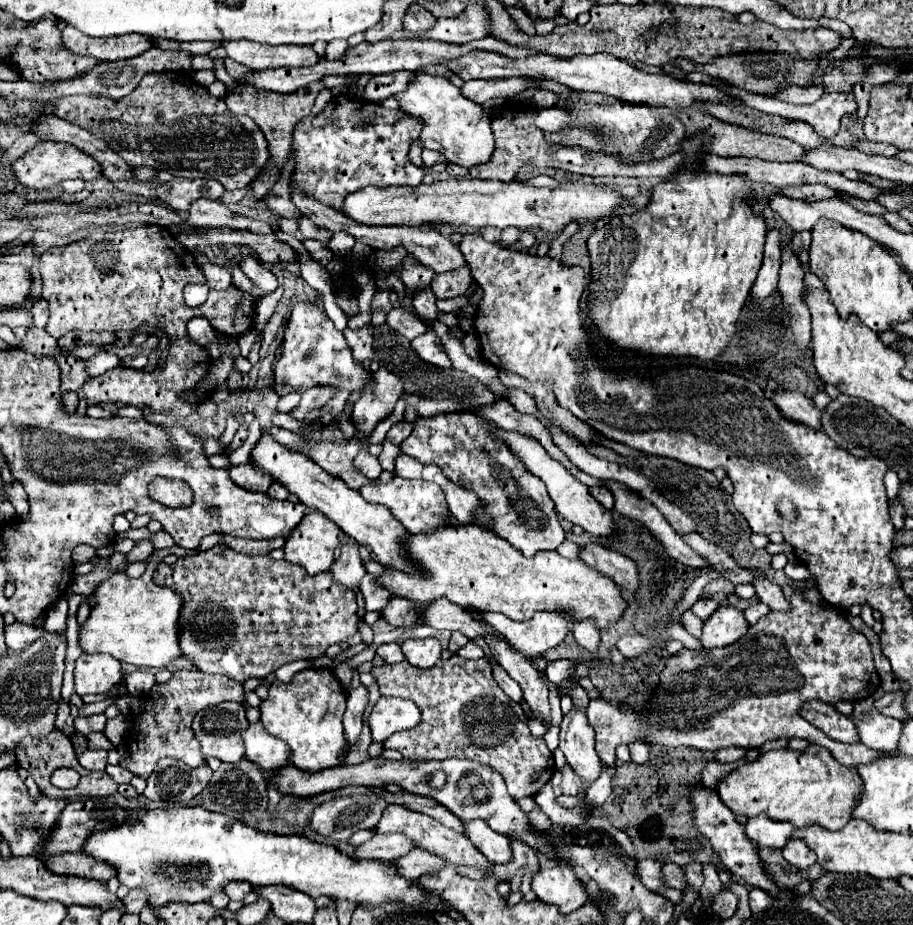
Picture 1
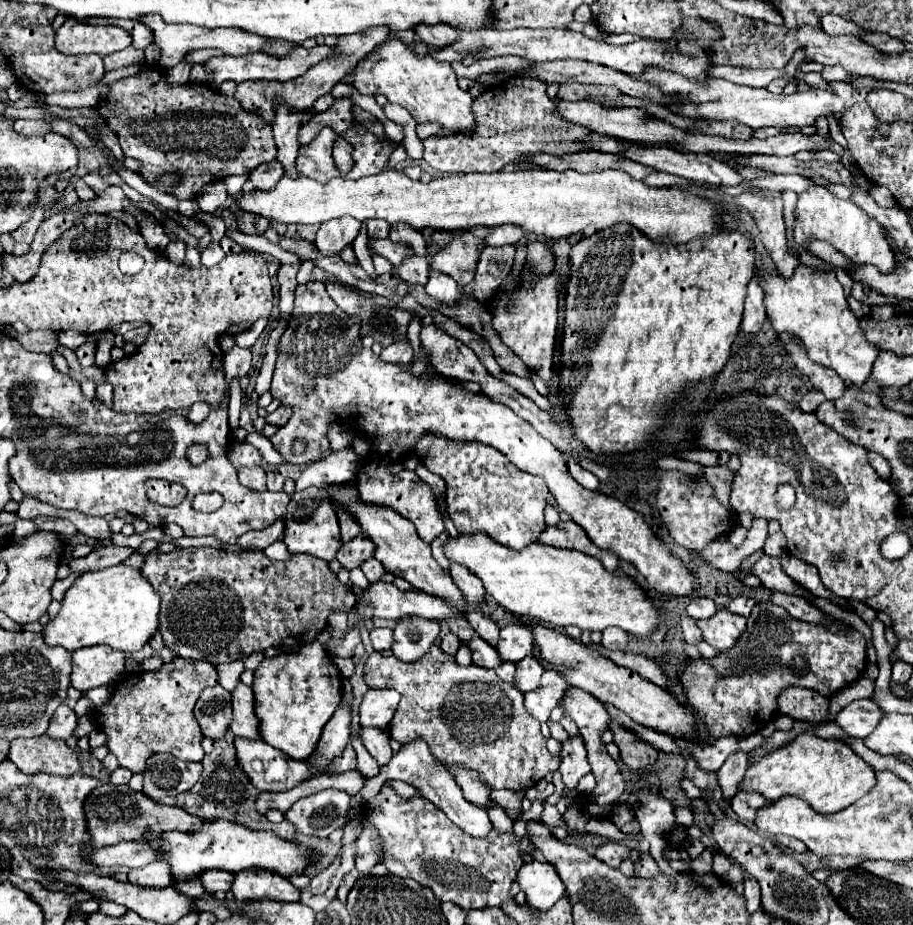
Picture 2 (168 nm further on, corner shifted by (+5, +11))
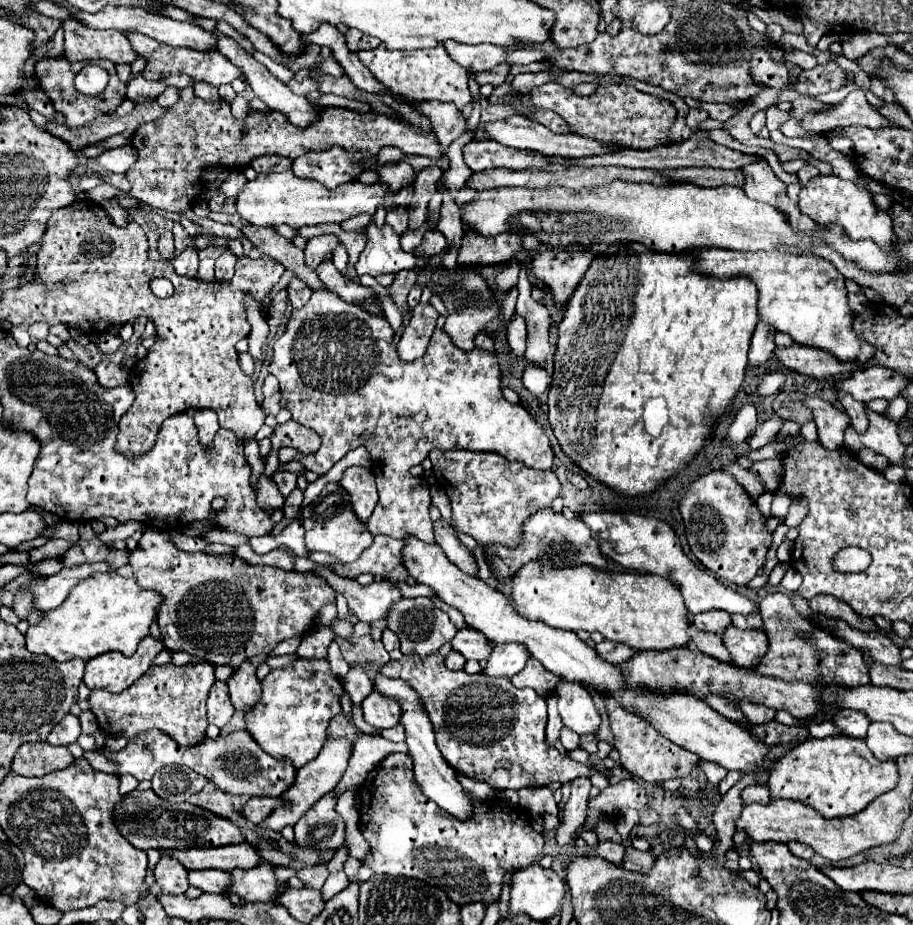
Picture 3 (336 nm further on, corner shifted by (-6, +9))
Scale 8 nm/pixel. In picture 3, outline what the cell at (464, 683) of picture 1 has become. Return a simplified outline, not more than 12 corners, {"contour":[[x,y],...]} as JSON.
{"contour":[[402,655],[452,769],[496,789],[590,777],[544,743],[546,701]]}

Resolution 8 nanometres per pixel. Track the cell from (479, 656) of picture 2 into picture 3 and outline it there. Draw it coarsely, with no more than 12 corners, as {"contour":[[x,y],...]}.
{"contour":[[466,629],[450,645],[464,659],[486,661],[492,643],[480,631]]}

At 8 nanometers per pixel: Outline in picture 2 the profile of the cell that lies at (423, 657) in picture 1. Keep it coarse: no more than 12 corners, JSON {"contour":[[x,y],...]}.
{"contour":[[405,617],[393,631],[393,655],[417,661],[439,635],[437,621]]}

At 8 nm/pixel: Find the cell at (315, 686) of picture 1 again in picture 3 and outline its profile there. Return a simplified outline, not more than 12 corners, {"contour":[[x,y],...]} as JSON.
{"contour":[[326,659],[270,671],[244,715],[296,769],[316,759],[342,683]]}

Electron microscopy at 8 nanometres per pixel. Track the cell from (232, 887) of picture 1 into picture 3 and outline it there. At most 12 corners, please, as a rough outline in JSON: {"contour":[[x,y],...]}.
{"contour":[[218,869],[190,871],[188,883],[204,893],[222,893],[230,873]]}

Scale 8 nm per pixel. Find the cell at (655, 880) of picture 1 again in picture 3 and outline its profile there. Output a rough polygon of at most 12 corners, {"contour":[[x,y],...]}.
{"contour":[[600,841],[596,855],[620,865],[624,845],[614,841]]}

